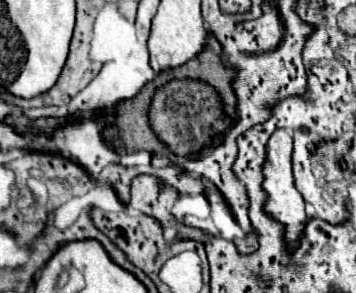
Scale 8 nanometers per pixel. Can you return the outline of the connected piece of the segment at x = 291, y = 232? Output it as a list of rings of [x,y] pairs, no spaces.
[[[276,129],[266,143],[266,165],[262,167],[262,189],[266,189],[264,213],[284,227],[284,241],[290,251],[296,251],[306,231],[306,203],[294,187],[292,179],[292,137],[284,129]]]

